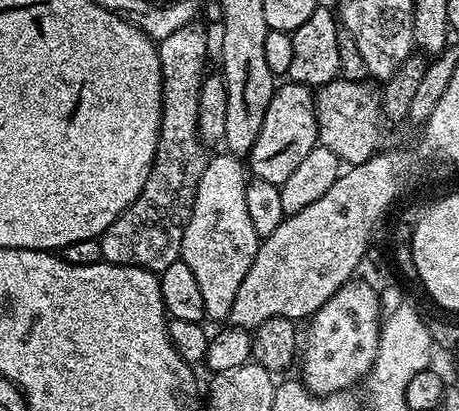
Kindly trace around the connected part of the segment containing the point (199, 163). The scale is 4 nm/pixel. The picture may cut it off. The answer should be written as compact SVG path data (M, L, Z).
M197 20L189 21L184 27L172 31L172 35L161 38L157 42L160 55L160 75L162 76L162 118L160 119L154 166L148 175L148 183L144 183L144 191L140 191L137 199L102 232L100 238L102 260L110 265L144 267L160 275L165 269L172 267L172 263L179 261L182 256L184 227L192 215L200 175L208 160L207 146L202 144L196 127L200 87L204 76L202 64L206 61L206 29L198 24Z

